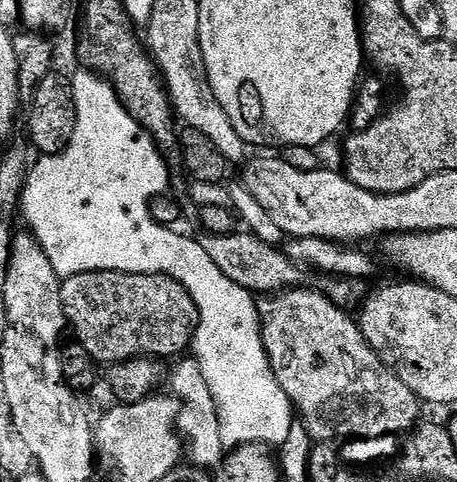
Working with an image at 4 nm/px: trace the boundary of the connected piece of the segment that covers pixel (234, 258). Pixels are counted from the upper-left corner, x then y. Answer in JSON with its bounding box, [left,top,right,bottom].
[198,231,304,295]

